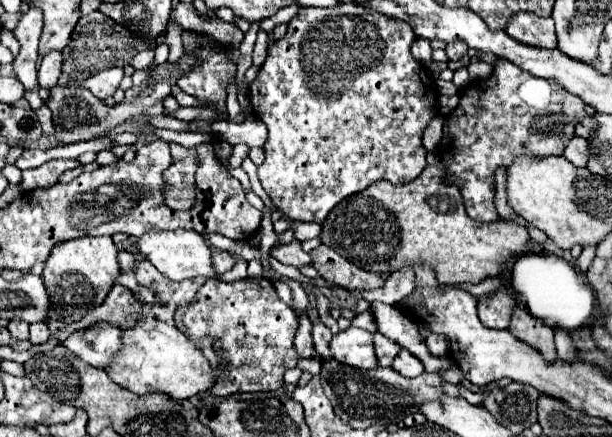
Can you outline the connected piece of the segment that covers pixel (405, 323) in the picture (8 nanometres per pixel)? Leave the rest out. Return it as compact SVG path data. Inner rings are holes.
M373 301L369 309L375 317L377 331L383 333L385 337L393 339L395 343L399 343L403 349L411 351L417 359L421 359L421 363L425 365L425 371L441 371L441 369L447 369L453 365L453 361L449 357L445 357L445 359L433 357L427 351L425 341L417 331L417 323L413 319L409 319L407 315L403 315L401 311L397 311L393 305Z

